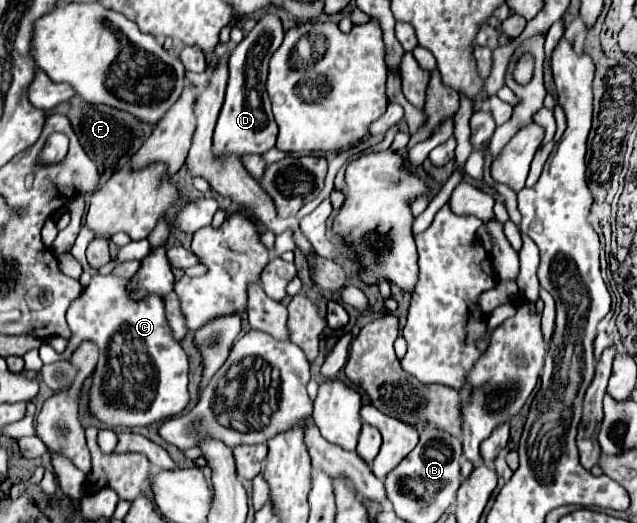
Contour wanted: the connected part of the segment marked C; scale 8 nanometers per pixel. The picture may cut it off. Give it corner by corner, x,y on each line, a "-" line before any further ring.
96,275
90,279
88,287
82,291
82,295
70,305
68,309
68,327
72,329
72,337
68,339
66,351
56,353
52,347
42,345
40,347
40,359
44,365
50,365
54,361
68,361
74,349
82,341
92,341
98,345
98,363
92,373
92,385
88,391
88,407
90,413
108,427
146,427
156,421
160,421
160,411
166,413
178,413
184,411
190,403
188,397
188,357
180,343
170,335
170,329
166,325
164,317
164,301
156,295
136,303
130,301
124,287
128,279
120,279
116,275

